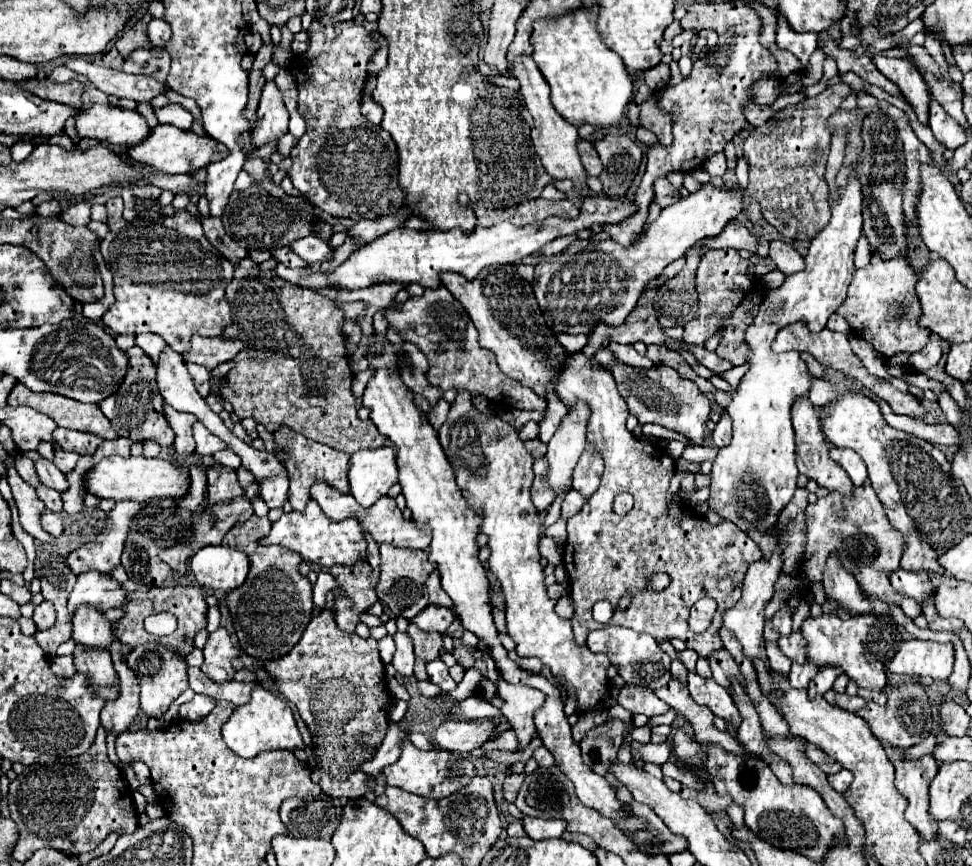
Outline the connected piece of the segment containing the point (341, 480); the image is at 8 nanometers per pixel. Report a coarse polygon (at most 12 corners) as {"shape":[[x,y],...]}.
{"shape":[[287,426],[275,434],[287,456],[289,502],[303,512],[315,482],[349,494],[349,454]]}

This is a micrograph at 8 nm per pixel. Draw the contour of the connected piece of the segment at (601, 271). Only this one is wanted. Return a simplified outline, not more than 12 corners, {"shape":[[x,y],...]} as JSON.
{"shape":[[703,184],[637,244],[579,242],[535,266],[553,330],[621,326],[643,286],[743,210]]}

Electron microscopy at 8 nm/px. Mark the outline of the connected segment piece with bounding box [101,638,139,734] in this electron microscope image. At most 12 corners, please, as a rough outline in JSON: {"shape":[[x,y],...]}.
{"shape":[[109,646],[119,698],[105,702],[105,730],[125,732],[139,712],[139,680],[119,650]]}

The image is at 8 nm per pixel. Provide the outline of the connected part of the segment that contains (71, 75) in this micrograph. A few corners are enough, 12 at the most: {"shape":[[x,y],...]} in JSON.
{"shape":[[64,66],[55,68],[48,78],[65,83],[81,80],[78,74]]}

